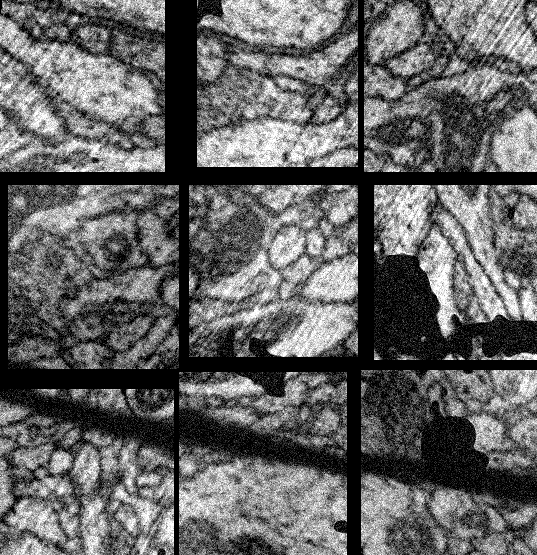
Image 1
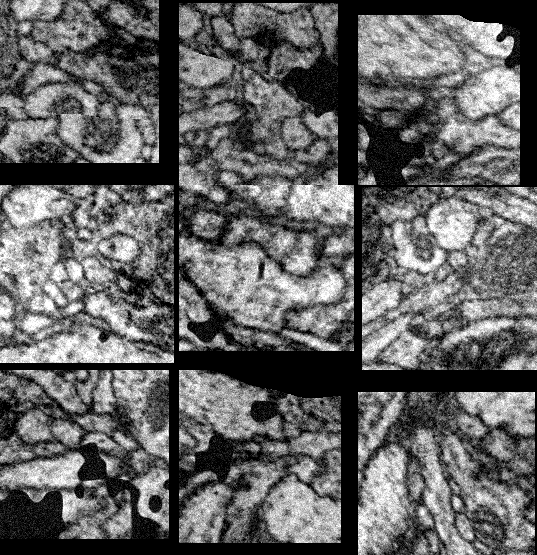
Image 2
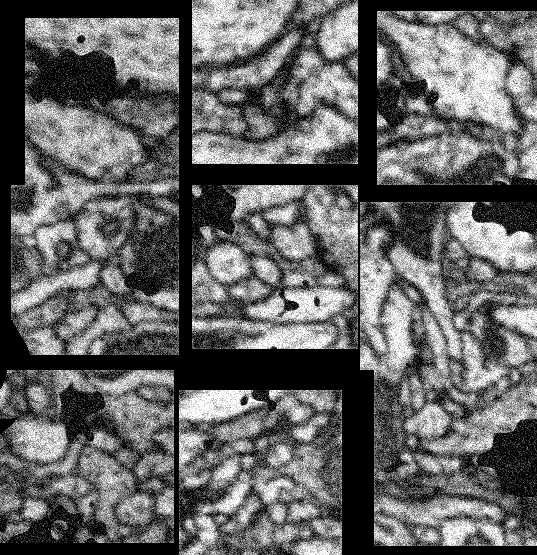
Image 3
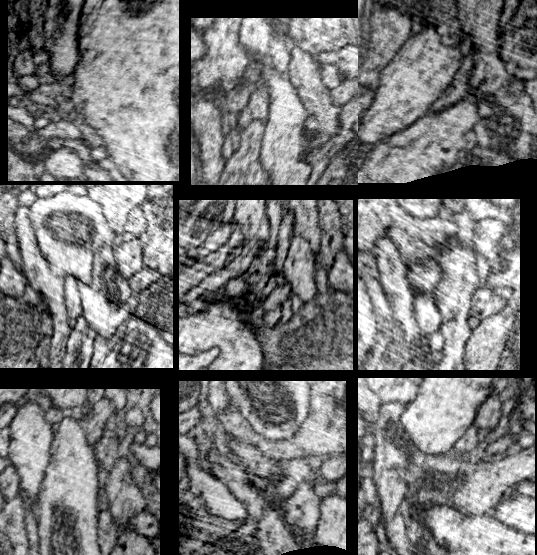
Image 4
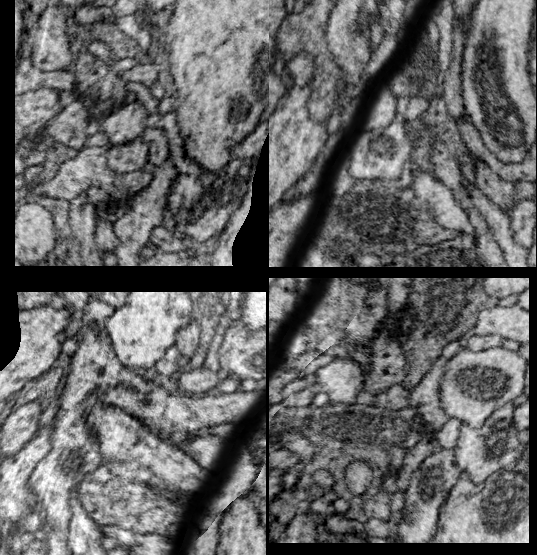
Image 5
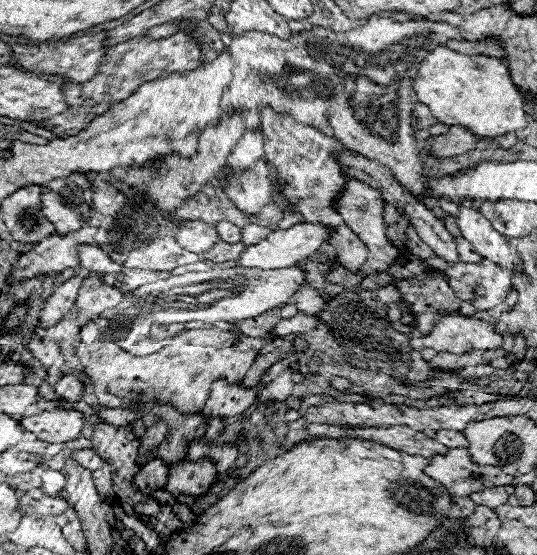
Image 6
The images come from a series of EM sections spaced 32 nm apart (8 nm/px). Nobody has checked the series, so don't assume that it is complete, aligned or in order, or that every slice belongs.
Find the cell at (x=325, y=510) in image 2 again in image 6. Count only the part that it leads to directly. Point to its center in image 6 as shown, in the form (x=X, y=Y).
(x=475, y=91)

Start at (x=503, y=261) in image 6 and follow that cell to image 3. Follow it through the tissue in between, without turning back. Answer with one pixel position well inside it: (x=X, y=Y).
(x=472, y=356)

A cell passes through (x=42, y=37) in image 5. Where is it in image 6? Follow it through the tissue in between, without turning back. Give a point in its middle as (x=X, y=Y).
(x=188, y=370)

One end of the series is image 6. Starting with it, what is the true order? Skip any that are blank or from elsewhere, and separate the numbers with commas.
6, 1, 3, 4, 5, 2

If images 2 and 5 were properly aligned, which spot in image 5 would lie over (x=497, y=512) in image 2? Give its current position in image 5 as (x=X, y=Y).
(x=251, y=349)

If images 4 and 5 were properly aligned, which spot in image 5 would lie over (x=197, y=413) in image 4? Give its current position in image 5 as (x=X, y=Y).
(x=429, y=101)

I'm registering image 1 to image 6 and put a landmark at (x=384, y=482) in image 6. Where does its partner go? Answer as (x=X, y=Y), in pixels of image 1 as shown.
(x=393, y=522)

